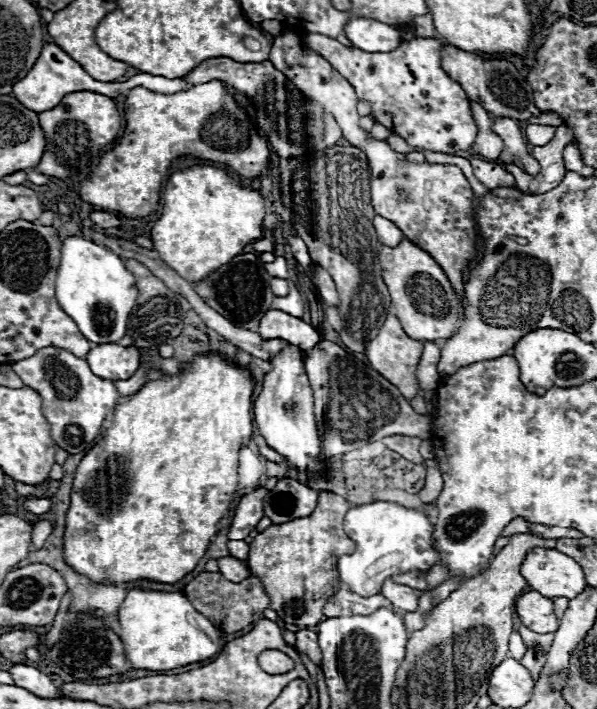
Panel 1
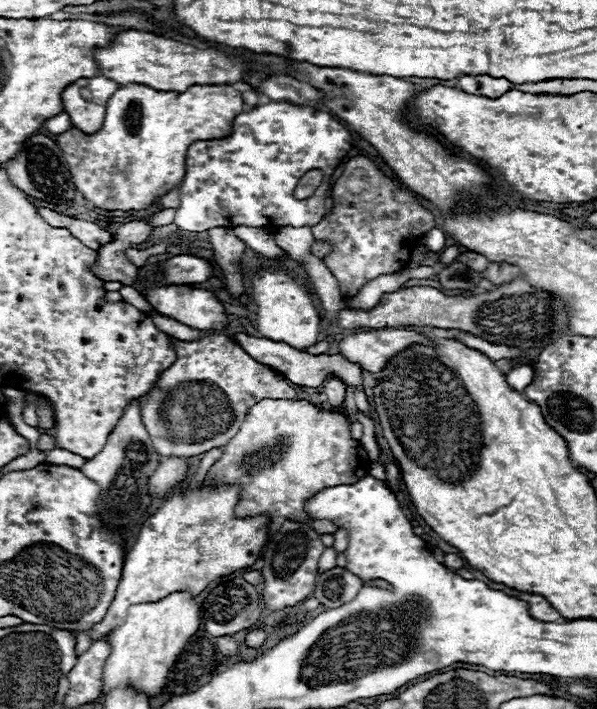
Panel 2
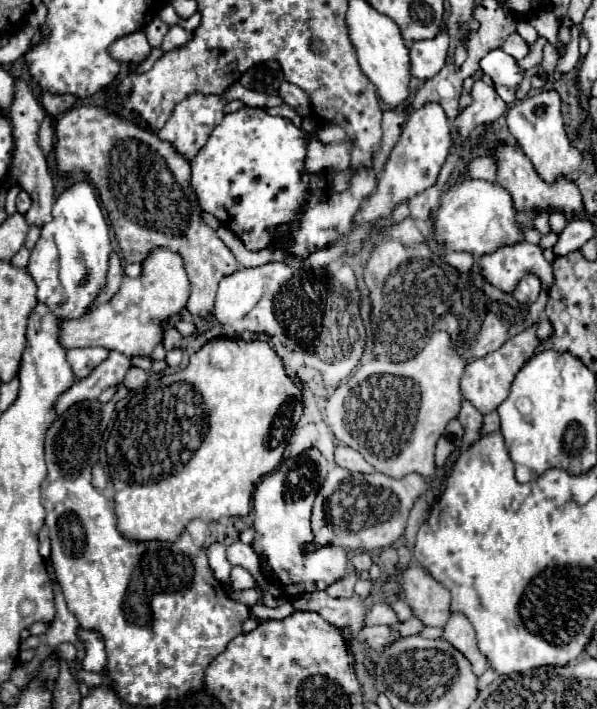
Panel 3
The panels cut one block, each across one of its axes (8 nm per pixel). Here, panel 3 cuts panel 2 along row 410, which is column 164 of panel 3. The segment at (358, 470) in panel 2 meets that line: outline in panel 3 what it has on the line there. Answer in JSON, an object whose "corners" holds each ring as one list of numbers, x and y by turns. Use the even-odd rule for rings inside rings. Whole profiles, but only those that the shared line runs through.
{"corners":[[156,248,142,262,142,274,138,278,124,276,120,290,110,302,100,304,76,320,60,320,60,342,66,348,104,346,108,350,122,352,128,358,150,356,152,350,164,340,164,326,168,318,186,306,188,294,190,280,182,258,172,250]]}

